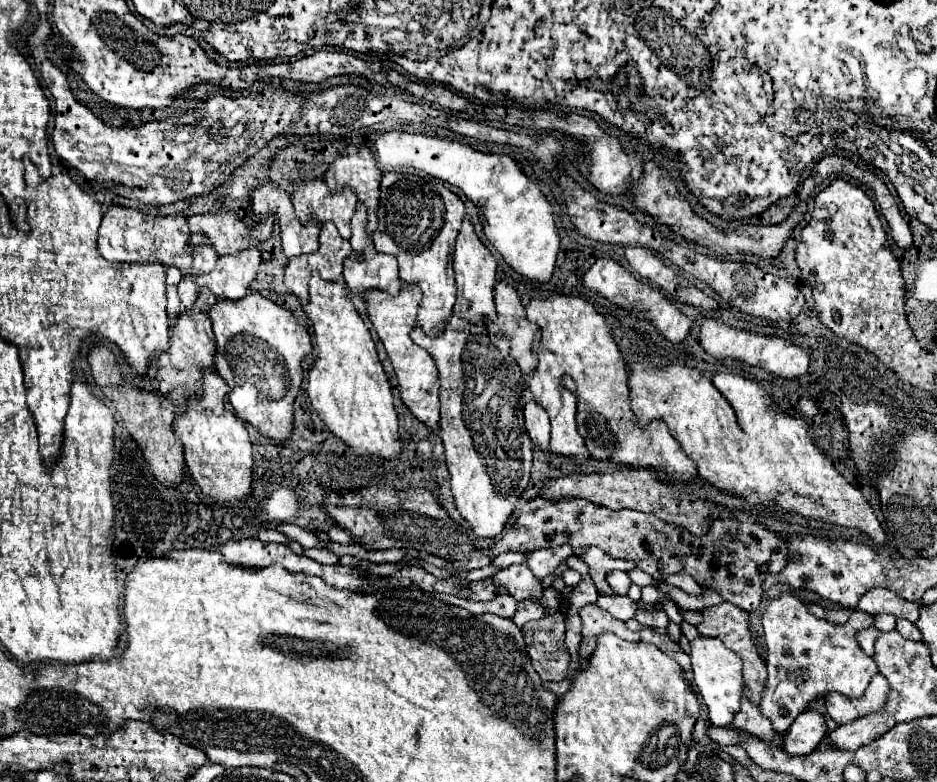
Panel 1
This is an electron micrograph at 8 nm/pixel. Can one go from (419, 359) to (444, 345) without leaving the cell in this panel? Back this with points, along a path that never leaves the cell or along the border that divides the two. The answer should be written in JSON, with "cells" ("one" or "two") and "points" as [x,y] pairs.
{"cells":"two","points":[[417,326],[411,332],[412,341],[428,351],[437,367],[440,404],[439,432]]}

